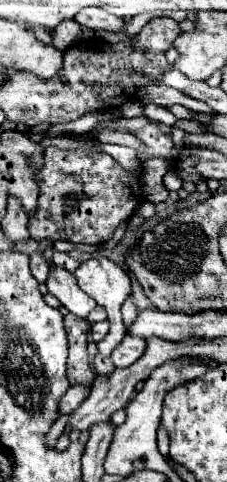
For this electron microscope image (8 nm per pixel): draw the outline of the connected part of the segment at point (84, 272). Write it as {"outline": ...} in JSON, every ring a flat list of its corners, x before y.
{"outline":[[96,256,96,258,90,258,90,260,82,262,82,264,76,268,74,276,76,276,78,286,80,286,88,296,92,296,100,306,104,306,106,312,108,312,110,332,108,332,106,338,98,344,98,350,100,350,100,354,102,354,102,352,112,352,114,346,120,344,122,338,126,336,124,320,122,320,122,316,120,316,120,306,122,306,122,302,126,300,126,296,128,296,130,290,132,290,130,278,128,278,128,274,126,274,118,264,114,264,114,262,112,262,110,258,106,258,106,256]]}

